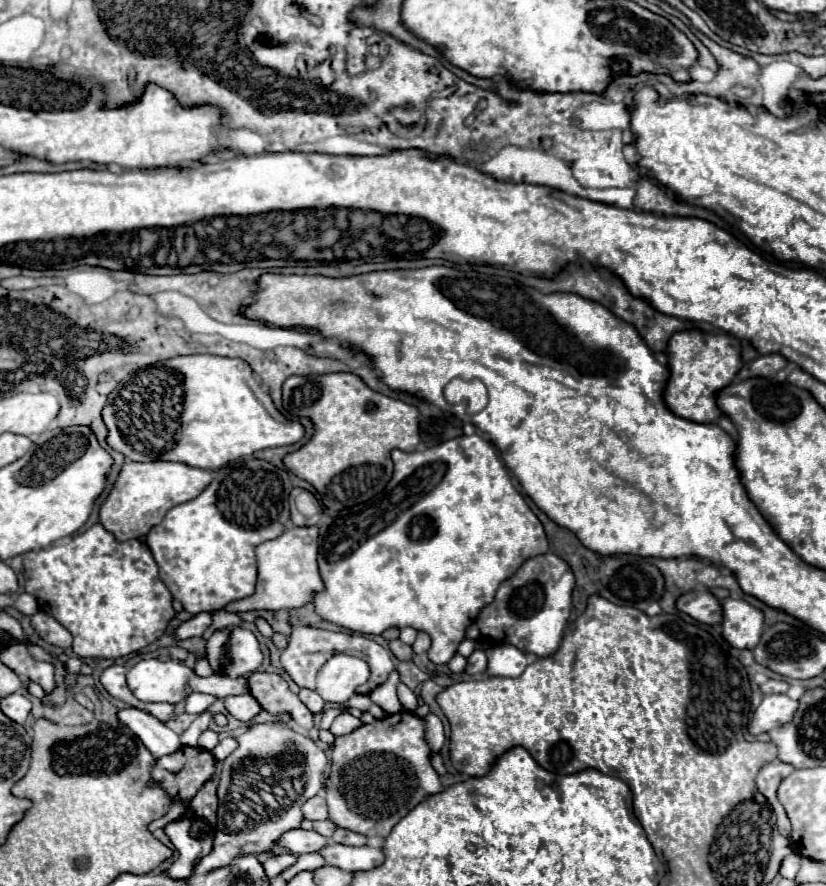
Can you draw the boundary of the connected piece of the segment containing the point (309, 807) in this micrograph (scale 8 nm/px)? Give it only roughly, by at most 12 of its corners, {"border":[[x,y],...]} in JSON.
{"border":[[316,795],[302,805],[302,815],[310,821],[326,819],[324,797]]}

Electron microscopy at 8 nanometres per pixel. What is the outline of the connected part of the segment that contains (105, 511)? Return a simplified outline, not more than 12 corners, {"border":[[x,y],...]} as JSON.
{"border":[[126,461],[100,507],[118,541],[144,537],[212,473]]}

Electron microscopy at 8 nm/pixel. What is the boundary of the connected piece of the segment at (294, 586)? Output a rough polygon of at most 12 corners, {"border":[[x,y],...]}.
{"border":[[318,527],[256,547],[256,593],[228,611],[294,609],[324,589]]}

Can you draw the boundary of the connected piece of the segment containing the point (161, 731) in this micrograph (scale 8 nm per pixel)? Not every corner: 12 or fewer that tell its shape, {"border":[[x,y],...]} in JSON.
{"border":[[128,707],[118,719],[154,757],[182,747],[180,737],[146,711]]}

